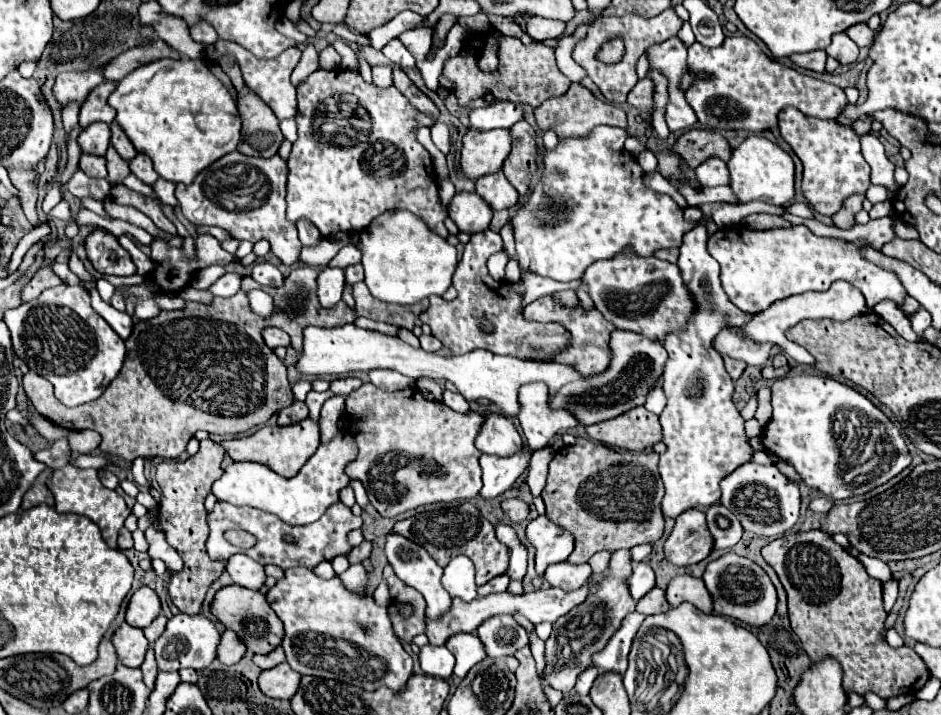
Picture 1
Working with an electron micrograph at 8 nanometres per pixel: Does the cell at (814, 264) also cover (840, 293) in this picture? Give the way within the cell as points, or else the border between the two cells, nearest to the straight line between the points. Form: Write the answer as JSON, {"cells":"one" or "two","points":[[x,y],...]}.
{"cells":"two","points":[[753,314],[765,311],[774,303],[794,295],[807,292],[829,291],[835,282],[848,282],[851,286],[859,289],[862,292],[869,312]]}

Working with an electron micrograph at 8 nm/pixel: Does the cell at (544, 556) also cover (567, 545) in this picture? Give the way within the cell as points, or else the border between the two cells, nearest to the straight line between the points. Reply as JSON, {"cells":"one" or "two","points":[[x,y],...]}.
{"cells":"one","points":[[555,552]]}

